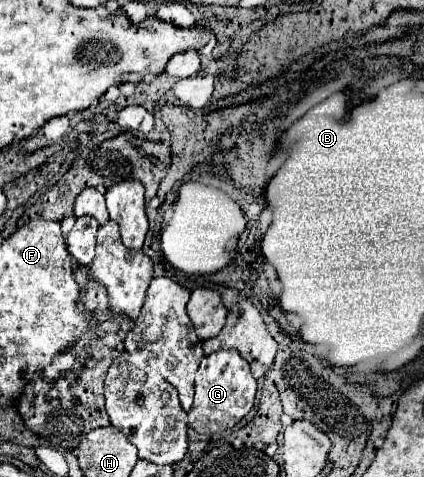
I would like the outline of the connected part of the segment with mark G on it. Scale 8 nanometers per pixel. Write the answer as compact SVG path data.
M219 350L201 358L195 374L195 400L187 412L187 424L199 434L215 434L233 428L253 408L257 380L251 376L247 360L237 350Z

